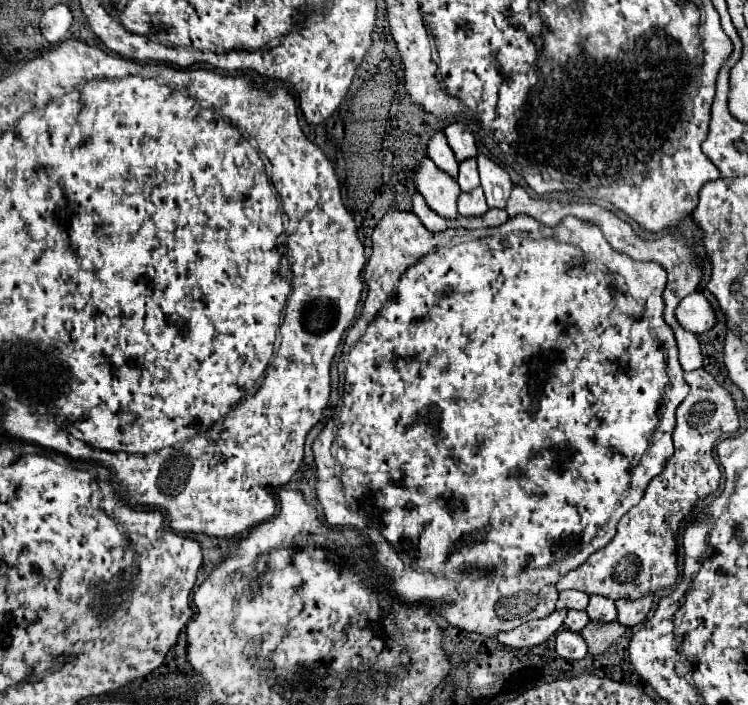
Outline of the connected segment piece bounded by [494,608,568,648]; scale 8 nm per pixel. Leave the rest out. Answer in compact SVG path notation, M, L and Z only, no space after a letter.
M566 608L562 610L554 610L550 616L546 618L538 618L538 620L530 620L526 624L520 624L518 628L510 630L510 632L498 632L494 638L510 648L526 648L526 646L536 646L546 642L554 632L560 630L564 618L566 618Z

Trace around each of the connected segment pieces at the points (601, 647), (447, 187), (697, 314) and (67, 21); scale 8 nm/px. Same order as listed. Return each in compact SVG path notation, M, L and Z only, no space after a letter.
M592 620L588 622L580 634L584 638L584 642L588 644L588 654L602 654L608 650L610 644L614 644L628 628L624 628L622 624L618 624L618 620L614 622L598 622Z
M424 156L414 172L416 190L424 196L426 204L444 218L458 216L456 200L460 194L458 182L440 170L428 156Z
M694 292L686 296L676 308L676 318L686 330L696 334L712 330L718 322L714 308L710 306L710 302L704 298L702 292Z
M56 4L48 8L40 20L40 30L50 44L62 42L70 26L72 26L72 12L68 10L66 4Z

